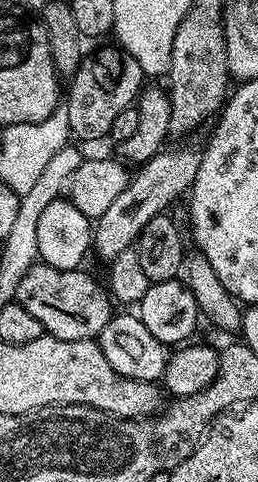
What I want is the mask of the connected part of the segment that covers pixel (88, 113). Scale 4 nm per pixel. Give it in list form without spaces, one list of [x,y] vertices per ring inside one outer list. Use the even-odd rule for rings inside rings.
[[[121,45],[102,46],[83,57],[74,77],[69,79],[70,95],[65,95],[64,109],[68,116],[71,135],[79,143],[105,139],[112,128],[112,120],[124,112],[137,99],[144,86],[144,75],[140,64],[123,50]]]

